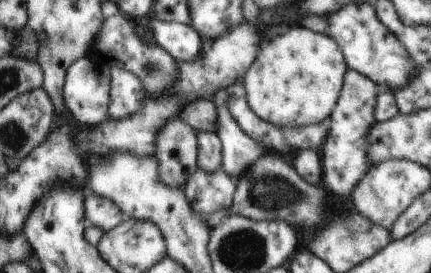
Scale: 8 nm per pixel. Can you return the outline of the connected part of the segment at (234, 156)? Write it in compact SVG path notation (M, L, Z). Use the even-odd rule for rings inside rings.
M218 89L211 99L216 112L215 134L221 143L221 164L235 180L263 156L266 148L249 138L234 121L228 111L229 95L226 89Z

